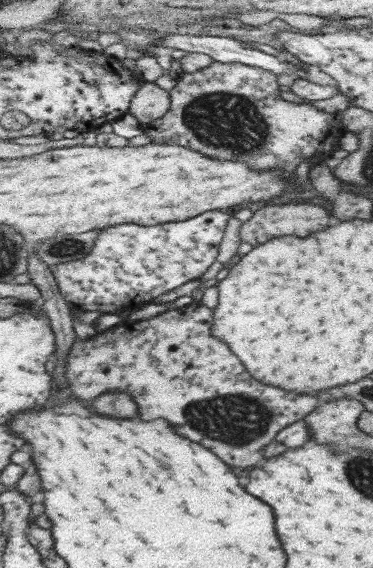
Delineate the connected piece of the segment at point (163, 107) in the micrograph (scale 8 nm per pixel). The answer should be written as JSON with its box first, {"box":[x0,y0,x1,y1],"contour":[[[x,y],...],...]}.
{"box":[129,82,171,126],"contour":[[[144,82],[135,94],[129,113],[137,118],[142,126],[163,118],[171,109],[170,92],[163,90],[158,84]]]}

